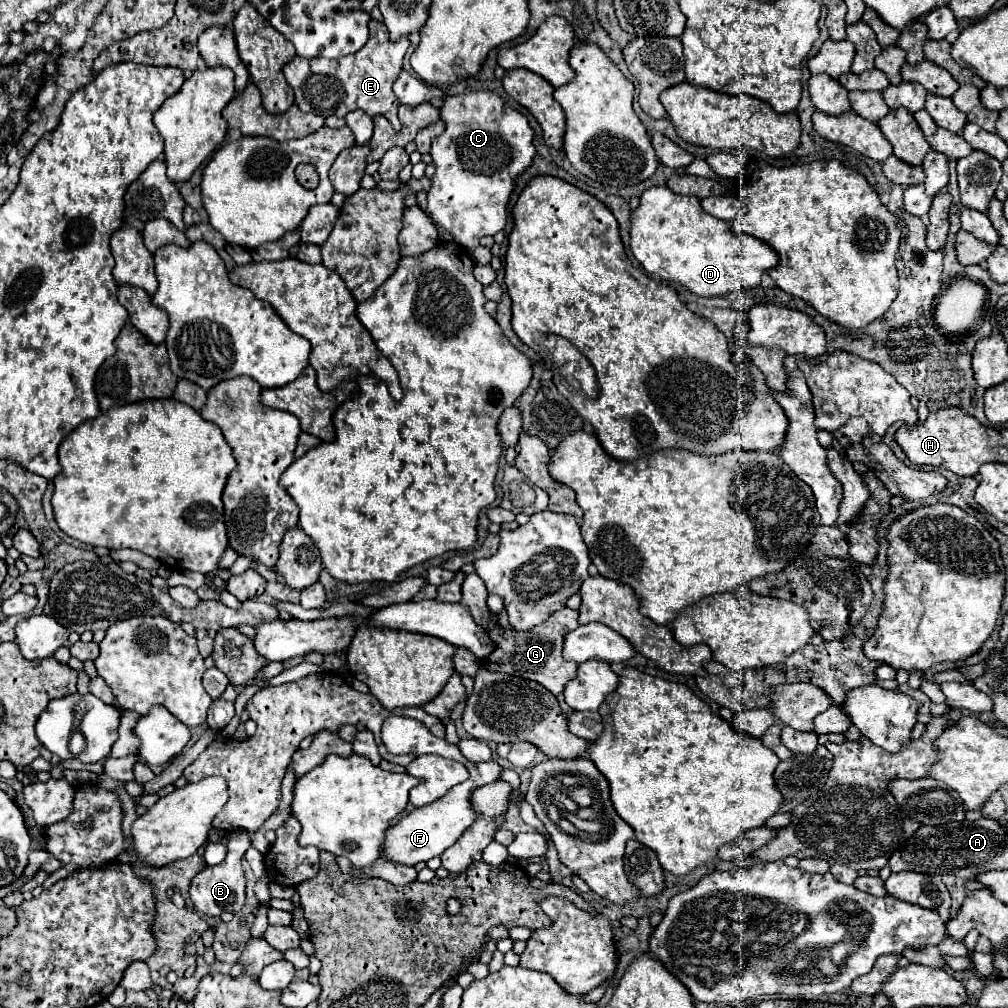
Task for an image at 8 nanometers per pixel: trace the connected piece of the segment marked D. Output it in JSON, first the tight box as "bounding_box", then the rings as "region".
{"bounding_box":[630,186,778,296],"region":[[[652,186],[632,212],[630,248],[646,272],[678,282],[698,296],[726,296],[740,288],[758,286],[762,276],[778,266],[778,254],[754,236],[732,230],[706,214],[698,198],[674,194],[668,186]]]}

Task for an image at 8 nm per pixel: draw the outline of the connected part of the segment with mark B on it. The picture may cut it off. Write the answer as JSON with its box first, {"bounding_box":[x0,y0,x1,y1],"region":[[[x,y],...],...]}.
{"bounding_box":[190,830,250,916],"region":[[[232,830],[230,832],[230,842],[228,842],[228,856],[222,864],[218,866],[206,866],[202,872],[198,872],[192,878],[190,884],[190,900],[194,904],[194,910],[202,912],[204,916],[220,916],[222,912],[238,912],[244,906],[244,888],[246,888],[246,878],[244,870],[240,866],[240,860],[244,852],[250,846],[250,836],[246,830]]]}

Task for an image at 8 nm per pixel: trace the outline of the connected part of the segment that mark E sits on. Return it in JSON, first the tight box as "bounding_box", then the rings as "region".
{"bounding_box":[284,20,410,130],"region":[[[370,20],[368,42],[354,56],[346,56],[346,58],[338,60],[338,74],[336,72],[330,76],[314,74],[310,70],[308,58],[294,56],[284,66],[284,76],[296,94],[296,104],[304,112],[316,112],[324,118],[336,114],[342,118],[348,112],[360,108],[368,116],[376,116],[376,114],[386,116],[390,120],[390,124],[394,126],[394,130],[400,130],[402,128],[402,122],[398,120],[400,102],[396,100],[396,96],[392,92],[392,84],[396,82],[398,74],[402,72],[402,60],[404,60],[408,46],[410,46],[408,38],[400,38],[398,42],[392,42],[388,38],[388,30],[382,22]]]}

